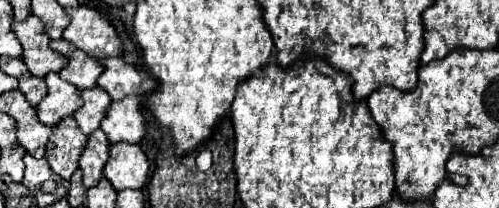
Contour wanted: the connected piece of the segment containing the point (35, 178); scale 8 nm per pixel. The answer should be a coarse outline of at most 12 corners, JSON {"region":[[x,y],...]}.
{"region":[[26,155],[24,185],[34,191],[54,171],[46,159]]}

